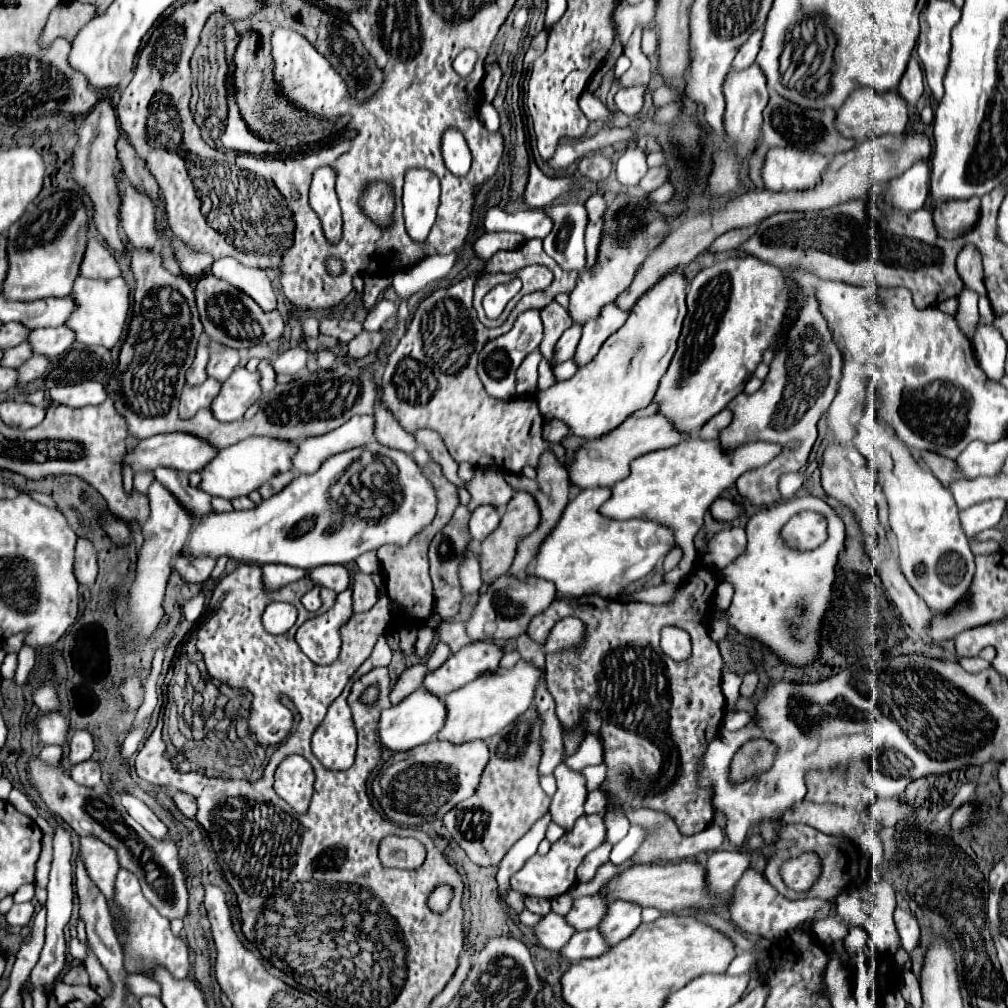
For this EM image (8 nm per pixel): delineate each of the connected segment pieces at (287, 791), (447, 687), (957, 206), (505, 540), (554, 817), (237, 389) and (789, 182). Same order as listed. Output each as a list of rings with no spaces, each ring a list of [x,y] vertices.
[[[301,756],[285,758],[275,772],[275,792],[297,812],[307,812],[313,794],[313,782],[313,768]]]
[[[471,642],[457,654],[451,654],[443,666],[427,672],[421,686],[429,690],[429,694],[443,698],[477,676],[497,670],[501,656],[501,648],[491,642]]]
[[[967,198],[965,202],[945,202],[945,206],[937,206],[937,210],[933,210],[933,224],[943,238],[959,238],[975,226],[979,212],[979,198]]]
[[[515,492],[513,498],[509,500],[509,504],[505,506],[505,514],[501,516],[501,524],[497,526],[497,530],[493,530],[493,534],[489,534],[489,538],[485,538],[485,542],[481,542],[479,564],[481,564],[481,578],[485,584],[491,584],[495,578],[503,576],[509,570],[509,564],[513,562],[519,540],[529,536],[537,528],[537,524],[539,524],[537,502],[527,492]]]
[[[561,762],[555,768],[555,780],[557,780],[557,792],[551,798],[549,814],[551,822],[559,824],[565,830],[571,830],[575,820],[583,816],[583,804],[587,798],[585,778],[579,772],[573,772]]]
[[[237,368],[223,384],[211,404],[211,412],[219,422],[241,420],[245,410],[261,398],[259,372]]]
[[[775,146],[765,152],[761,180],[773,192],[809,190],[819,182],[827,164],[825,156],[811,150],[801,152]]]

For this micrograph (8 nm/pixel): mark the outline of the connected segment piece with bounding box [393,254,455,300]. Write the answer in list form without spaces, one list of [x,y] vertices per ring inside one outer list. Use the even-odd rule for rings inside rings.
[[[453,254],[425,258],[421,264],[413,266],[409,270],[399,270],[393,276],[393,288],[397,290],[401,300],[411,298],[415,292],[425,288],[427,284],[431,284],[435,280],[443,280],[449,274],[449,270],[453,268],[453,264],[455,264]]]

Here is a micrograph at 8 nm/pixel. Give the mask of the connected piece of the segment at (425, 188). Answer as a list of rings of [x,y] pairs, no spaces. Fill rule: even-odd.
[[[415,168],[407,172],[403,186],[403,217],[407,234],[425,244],[429,234],[429,223],[435,223],[440,203],[440,182],[433,172]]]

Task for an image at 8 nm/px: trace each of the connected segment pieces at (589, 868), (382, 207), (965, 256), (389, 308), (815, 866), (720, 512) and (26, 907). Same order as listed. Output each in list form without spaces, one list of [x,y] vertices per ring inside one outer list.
[[[607,840],[593,852],[589,852],[589,856],[585,856],[585,860],[581,862],[579,870],[577,870],[577,880],[579,882],[589,882],[593,880],[593,876],[597,874],[597,868],[605,862],[609,862],[609,850],[611,844],[607,844]]]
[[[383,182],[371,184],[361,198],[361,206],[363,206],[363,212],[373,222],[377,222],[381,226],[391,224],[393,210],[395,210],[395,198],[387,184],[383,184]]]
[[[965,244],[963,250],[957,256],[957,272],[965,286],[975,290],[979,296],[985,296],[985,284],[983,284],[983,266],[981,266],[981,254],[977,246]]]
[[[381,300],[373,310],[369,310],[367,318],[363,320],[363,328],[365,328],[365,330],[373,330],[373,332],[375,332],[375,330],[381,330],[383,322],[385,322],[387,318],[391,318],[397,308],[399,308],[399,304]]]
[[[805,852],[805,854],[791,858],[785,864],[781,864],[779,872],[781,872],[783,882],[791,890],[805,892],[815,884],[815,880],[821,874],[819,856],[815,852]]]
[[[717,498],[711,506],[711,514],[715,520],[735,520],[743,514],[743,504],[737,504],[727,498]]]
[[[25,902],[25,904],[13,904],[13,908],[5,914],[5,920],[7,924],[11,926],[27,926],[31,922],[35,914],[35,908],[31,902]]]

